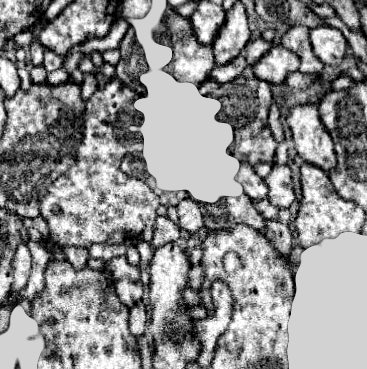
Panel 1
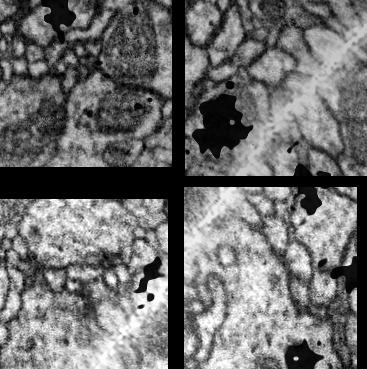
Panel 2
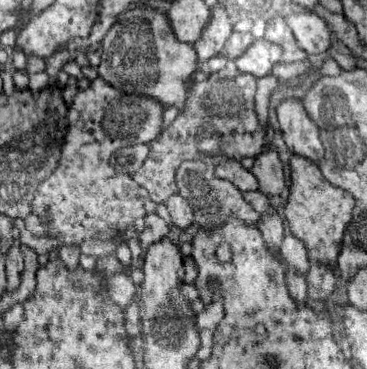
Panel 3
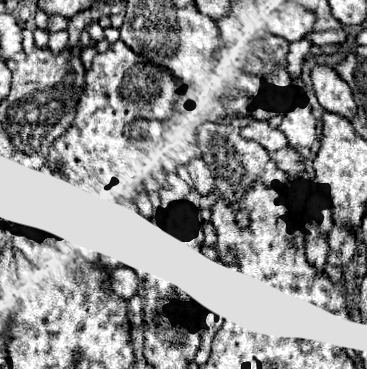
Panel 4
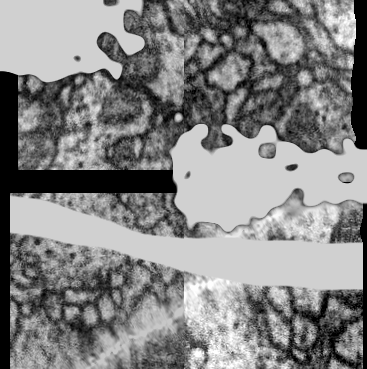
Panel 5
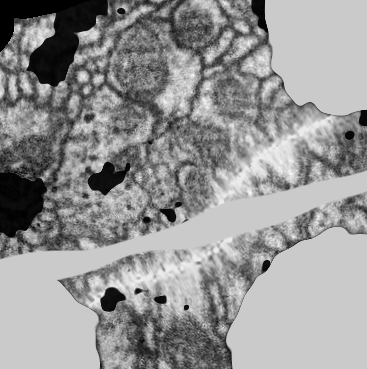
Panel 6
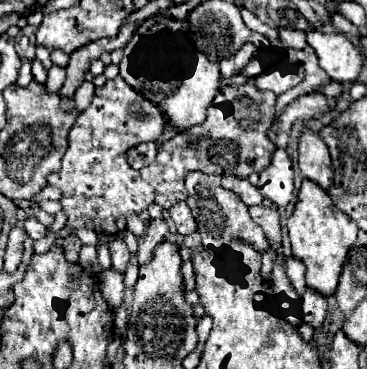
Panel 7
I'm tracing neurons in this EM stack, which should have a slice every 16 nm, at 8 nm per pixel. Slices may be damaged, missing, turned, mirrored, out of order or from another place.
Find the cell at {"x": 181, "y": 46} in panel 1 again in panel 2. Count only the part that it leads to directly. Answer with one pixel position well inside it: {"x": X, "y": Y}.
{"x": 142, "y": 49}

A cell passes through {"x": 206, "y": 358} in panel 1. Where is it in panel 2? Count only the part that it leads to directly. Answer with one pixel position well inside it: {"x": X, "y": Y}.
{"x": 204, "y": 325}

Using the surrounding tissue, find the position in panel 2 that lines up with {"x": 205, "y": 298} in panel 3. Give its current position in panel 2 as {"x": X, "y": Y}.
{"x": 206, "y": 300}

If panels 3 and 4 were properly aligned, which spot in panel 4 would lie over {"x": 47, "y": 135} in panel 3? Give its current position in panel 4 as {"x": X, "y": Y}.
{"x": 64, "y": 93}

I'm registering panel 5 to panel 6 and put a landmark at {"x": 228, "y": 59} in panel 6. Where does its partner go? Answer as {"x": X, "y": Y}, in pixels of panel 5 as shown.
{"x": 195, "y": 69}

